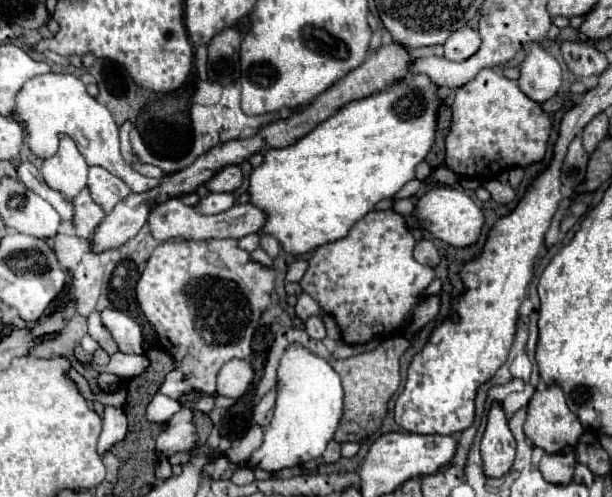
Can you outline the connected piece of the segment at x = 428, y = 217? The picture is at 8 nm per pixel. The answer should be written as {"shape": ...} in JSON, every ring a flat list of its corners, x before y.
{"shape":[[435,187,435,189,429,189,427,193,423,193,421,197,417,197,413,213,419,219,419,223,433,237,437,237,453,247,465,247,465,245,471,245,473,241,477,241,483,221,485,221,481,208,475,205,475,201,469,196,453,187]]}

